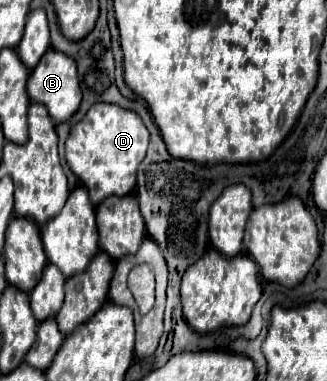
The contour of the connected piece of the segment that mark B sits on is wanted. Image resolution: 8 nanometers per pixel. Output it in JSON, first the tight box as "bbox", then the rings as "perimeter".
{"bbox":[27,48,81,124],"perimeter":[[[53,48],[47,50],[47,54],[39,60],[39,66],[35,66],[35,70],[31,70],[29,74],[27,92],[29,92],[31,102],[39,102],[49,110],[49,116],[55,124],[69,120],[77,112],[79,102],[81,102],[81,86],[79,86],[75,62],[63,52],[57,52]]]}

